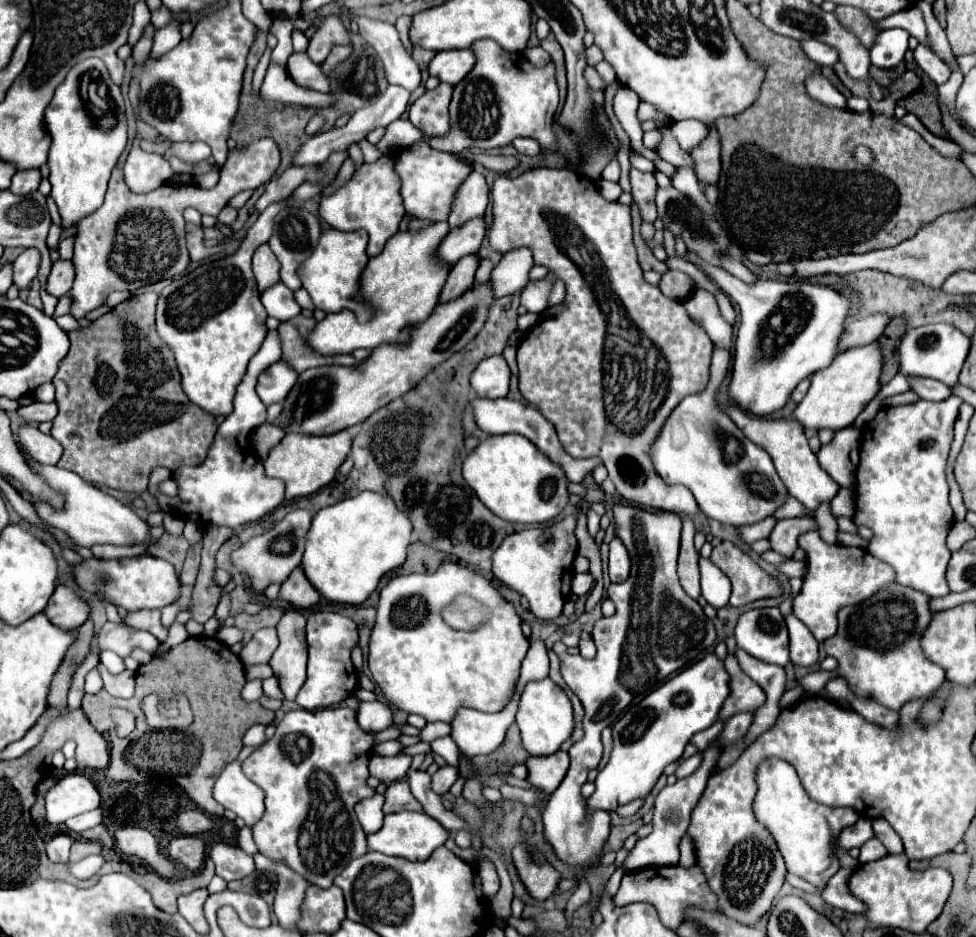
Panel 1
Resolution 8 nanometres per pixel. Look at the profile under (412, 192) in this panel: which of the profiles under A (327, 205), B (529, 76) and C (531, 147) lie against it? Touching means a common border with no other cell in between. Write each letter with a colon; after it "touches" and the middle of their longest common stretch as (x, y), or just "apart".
A: touches (399, 183)
B: touches (440, 149)
C: apart

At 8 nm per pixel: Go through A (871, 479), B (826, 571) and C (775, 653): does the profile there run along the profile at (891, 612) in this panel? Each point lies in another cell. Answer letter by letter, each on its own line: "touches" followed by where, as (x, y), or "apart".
A: touches (913, 587)
B: touches (852, 604)
C: apart

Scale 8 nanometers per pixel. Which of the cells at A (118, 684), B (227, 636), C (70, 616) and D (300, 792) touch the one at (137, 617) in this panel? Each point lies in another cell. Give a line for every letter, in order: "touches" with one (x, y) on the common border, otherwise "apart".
A: apart
B: apart
C: apart
D: apart

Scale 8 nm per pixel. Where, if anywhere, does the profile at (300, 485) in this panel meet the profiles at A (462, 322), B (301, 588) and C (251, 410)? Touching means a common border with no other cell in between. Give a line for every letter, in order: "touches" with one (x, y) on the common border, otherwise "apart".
A: touches (321, 435)
B: apart
C: touches (275, 478)

